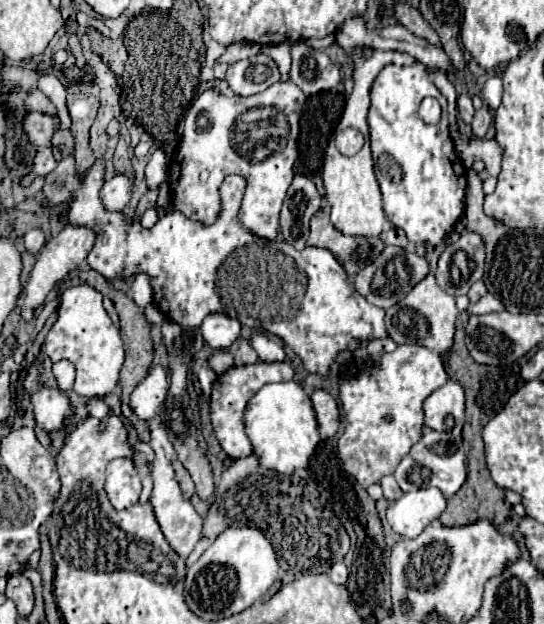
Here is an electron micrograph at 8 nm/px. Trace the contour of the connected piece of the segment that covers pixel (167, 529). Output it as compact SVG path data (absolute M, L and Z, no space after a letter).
M154 417L152 421L148 421L148 427L150 427L150 447L154 449L156 453L156 459L154 459L154 467L152 467L152 479L154 479L154 493L152 493L152 509L154 509L154 515L156 515L156 521L166 537L166 541L170 543L170 547L180 555L180 557L188 557L196 543L200 541L202 537L202 517L194 511L194 507L190 505L188 499L182 497L182 491L178 487L178 483L174 481L174 471L172 471L172 459L176 457L174 453L174 447L172 443L168 441L168 435L164 431L164 425L162 425L162 419L160 417Z

